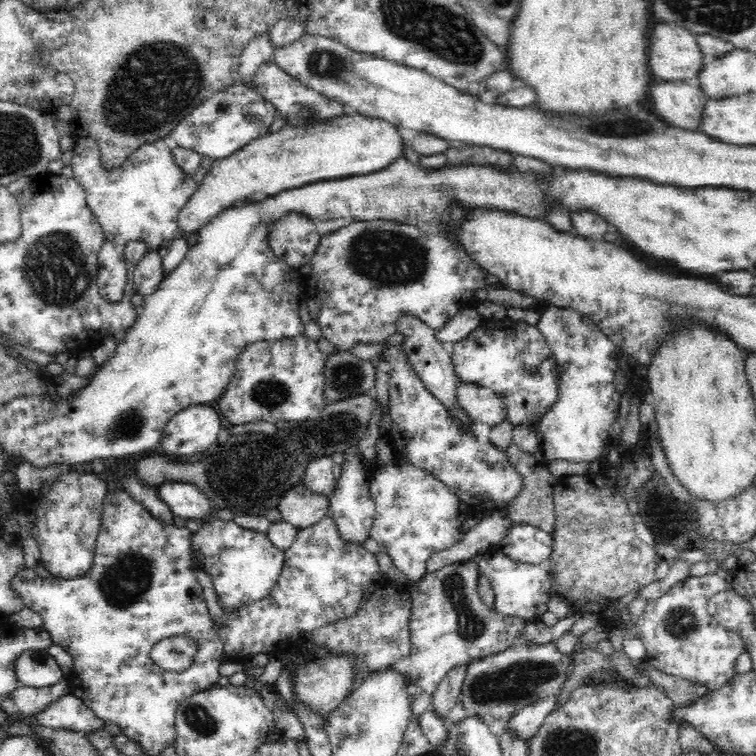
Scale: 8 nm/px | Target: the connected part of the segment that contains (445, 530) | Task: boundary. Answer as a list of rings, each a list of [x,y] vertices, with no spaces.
[[[395,455],[393,459],[388,461],[386,464],[375,470],[374,476],[370,481],[370,495],[375,504],[375,517],[371,524],[369,536],[376,540],[380,550],[384,553],[388,553],[394,565],[398,567],[407,578],[410,580],[410,585],[417,584],[426,574],[426,561],[430,558],[432,553],[438,552],[439,550],[452,546],[456,541],[459,541],[463,537],[463,533],[460,531],[460,526],[464,524],[467,516],[472,512],[472,506],[462,502],[448,487],[446,487],[440,480],[435,478],[431,472],[414,466],[406,457]]]

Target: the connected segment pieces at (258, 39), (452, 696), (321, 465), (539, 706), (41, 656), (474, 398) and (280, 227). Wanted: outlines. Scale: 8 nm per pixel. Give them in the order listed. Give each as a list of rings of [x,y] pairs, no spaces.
[[[264,31],[250,39],[240,56],[238,68],[240,82],[255,89],[253,76],[257,73],[257,68],[272,60],[274,45],[268,32]]]
[[[460,663],[460,666],[446,674],[446,678],[442,680],[442,683],[434,692],[432,711],[444,718],[446,722],[449,722],[448,714],[450,714],[450,710],[454,708],[458,696],[460,696],[460,689],[462,689],[468,668],[469,663]]]
[[[320,456],[310,460],[303,475],[303,486],[314,495],[330,498],[335,489],[338,468],[330,456]]]
[[[558,694],[530,700],[529,703],[518,708],[518,710],[508,718],[509,724],[506,728],[516,733],[521,740],[525,740],[527,745],[529,745],[530,740],[534,738],[546,715],[552,712],[557,706],[556,698],[558,698]]]
[[[48,649],[24,652],[16,660],[15,674],[19,684],[31,688],[53,686],[64,680],[69,681],[69,675],[65,677],[58,661],[48,653]]]
[[[457,381],[455,390],[458,404],[470,422],[476,424],[484,422],[493,427],[508,418],[509,412],[504,404],[504,399],[492,389],[468,383],[468,381]]]
[[[296,211],[278,216],[267,230],[269,248],[292,268],[309,264],[320,240],[312,219]]]

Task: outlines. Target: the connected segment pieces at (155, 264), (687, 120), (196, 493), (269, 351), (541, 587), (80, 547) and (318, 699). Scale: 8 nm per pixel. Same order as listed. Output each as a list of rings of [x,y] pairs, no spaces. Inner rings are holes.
[[[147,251],[138,264],[134,272],[135,293],[144,296],[153,293],[160,282],[164,280],[163,251]]]
[[[686,81],[656,84],[651,94],[656,108],[654,114],[684,130],[701,130],[702,110],[709,101],[701,85],[690,86]]]
[[[168,481],[158,485],[158,495],[172,509],[174,516],[180,518],[202,520],[216,509],[209,497],[196,488],[194,483]]]
[[[300,333],[282,340],[259,340],[249,344],[238,358],[236,370],[224,394],[216,403],[229,425],[248,421],[303,421],[318,416],[327,406],[324,370],[328,354],[320,351],[318,341]]]
[[[488,550],[480,553],[472,559],[478,563],[491,587],[494,589],[494,602],[496,612],[506,618],[521,619],[522,621],[536,621],[548,610],[548,601],[552,594],[551,577],[547,573],[549,565],[546,562],[540,564],[516,563],[503,552]]]
[[[80,469],[62,470],[53,483],[26,493],[20,508],[28,517],[27,526],[30,527],[30,532],[39,546],[41,571],[48,572],[54,577],[64,577],[64,579],[73,579],[87,572],[93,563],[102,505],[104,496],[108,493],[106,480],[98,478],[96,473],[88,474],[88,469],[86,474],[80,474]]]
[[[326,655],[326,658],[320,658],[314,662],[303,664],[291,677],[292,691],[297,692],[296,697],[308,707],[316,712],[321,712],[322,716],[330,714],[355,688],[357,676],[352,655]]]

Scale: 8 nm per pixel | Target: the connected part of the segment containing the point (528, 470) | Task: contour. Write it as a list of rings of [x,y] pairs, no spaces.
[[[513,440],[507,446],[505,453],[510,463],[516,467],[516,471],[522,475],[524,488],[522,488],[522,492],[520,492],[514,500],[511,500],[508,506],[502,510],[503,514],[507,516],[509,522],[514,522],[514,524],[531,524],[544,529],[547,533],[554,532],[555,505],[553,488],[557,479],[548,471],[548,467],[543,461],[540,461],[526,451],[520,450],[520,447],[518,447]]]

